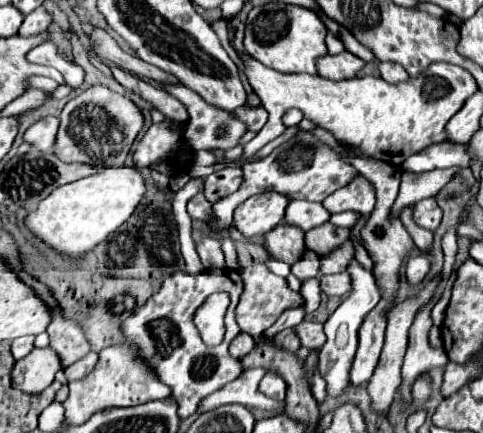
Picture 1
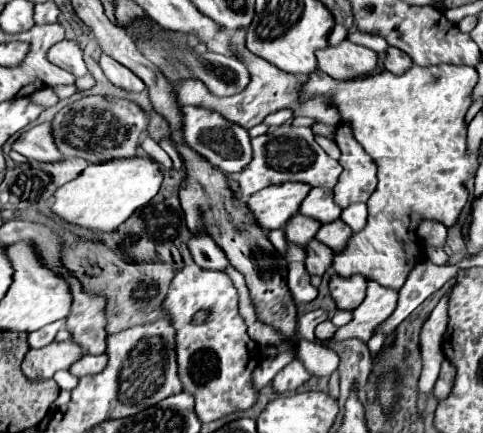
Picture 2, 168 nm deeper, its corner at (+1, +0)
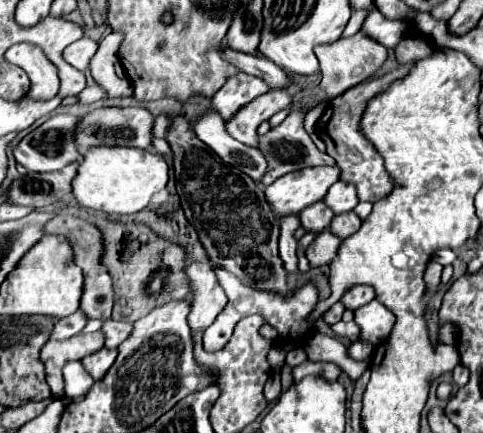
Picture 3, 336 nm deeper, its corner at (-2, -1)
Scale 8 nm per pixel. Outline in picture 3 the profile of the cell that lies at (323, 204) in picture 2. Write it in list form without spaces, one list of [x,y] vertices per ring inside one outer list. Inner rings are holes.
[[[338,180],[336,184],[332,184],[332,188],[328,190],[328,194],[324,196],[324,202],[328,202],[328,206],[332,206],[332,210],[334,210],[336,214],[350,212],[350,210],[354,210],[354,206],[358,204],[356,186]]]

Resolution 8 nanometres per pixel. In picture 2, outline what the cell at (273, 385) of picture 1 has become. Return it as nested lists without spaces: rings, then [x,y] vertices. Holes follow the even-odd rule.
[[[291,361],[287,367],[283,367],[277,377],[273,379],[271,387],[277,395],[285,395],[285,393],[293,393],[299,385],[303,385],[311,375],[305,371],[305,367],[301,365],[301,361]]]

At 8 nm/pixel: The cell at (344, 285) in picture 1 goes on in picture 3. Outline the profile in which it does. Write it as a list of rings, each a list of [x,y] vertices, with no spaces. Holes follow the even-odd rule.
[[[354,286],[354,288],[350,288],[350,290],[342,296],[342,302],[344,302],[346,308],[356,310],[356,308],[372,302],[374,298],[376,298],[376,294],[374,294],[372,286]]]

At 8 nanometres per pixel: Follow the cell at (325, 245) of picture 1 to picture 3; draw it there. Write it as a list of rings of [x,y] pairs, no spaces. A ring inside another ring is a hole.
[[[344,212],[344,214],[334,216],[334,220],[330,224],[330,230],[344,240],[350,234],[354,234],[360,228],[360,224],[362,224],[362,220],[354,212]]]

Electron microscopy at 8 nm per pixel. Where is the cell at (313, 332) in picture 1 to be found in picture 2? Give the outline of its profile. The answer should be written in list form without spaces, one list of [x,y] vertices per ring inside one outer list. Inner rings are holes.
[[[327,319],[321,325],[317,325],[315,337],[317,337],[317,341],[325,341],[325,339],[331,339],[335,335],[335,331],[337,331],[337,327],[333,327],[333,323]]]

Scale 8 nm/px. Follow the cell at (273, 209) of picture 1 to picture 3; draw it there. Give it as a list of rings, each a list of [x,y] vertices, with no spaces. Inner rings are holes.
[[[318,166],[280,176],[266,188],[266,198],[278,216],[298,214],[306,206],[324,198],[328,188],[340,178],[338,166]]]

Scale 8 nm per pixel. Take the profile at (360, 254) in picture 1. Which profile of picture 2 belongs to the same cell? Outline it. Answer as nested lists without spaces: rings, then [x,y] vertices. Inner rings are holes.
[[[377,281],[367,283],[367,297],[363,303],[353,311],[353,321],[335,333],[332,342],[345,341],[345,339],[363,339],[369,341],[373,329],[383,323],[397,307],[397,291],[377,285]]]

